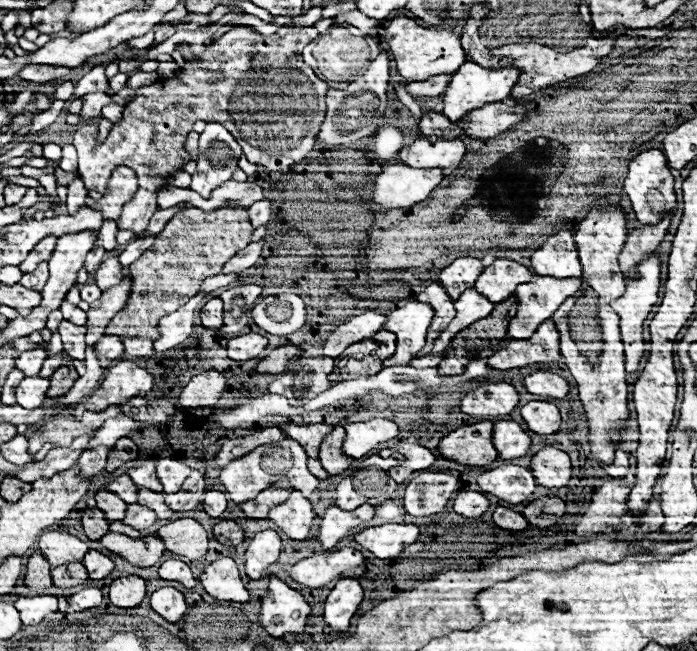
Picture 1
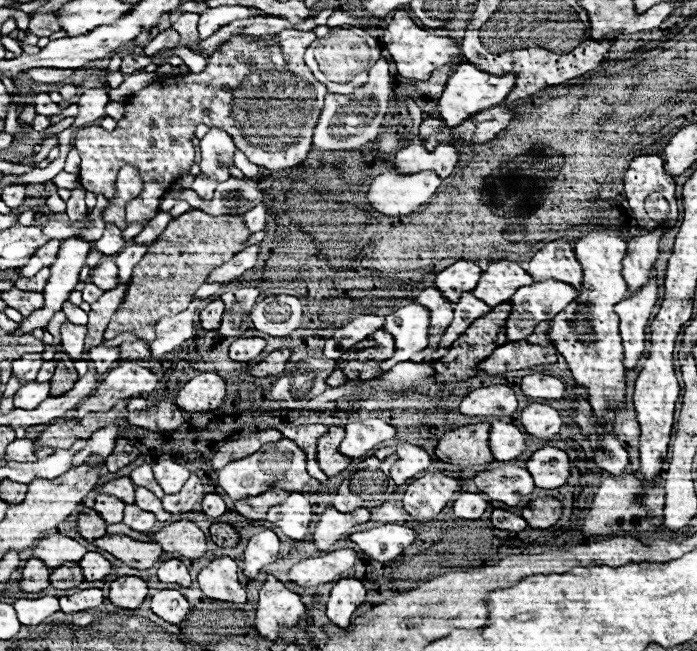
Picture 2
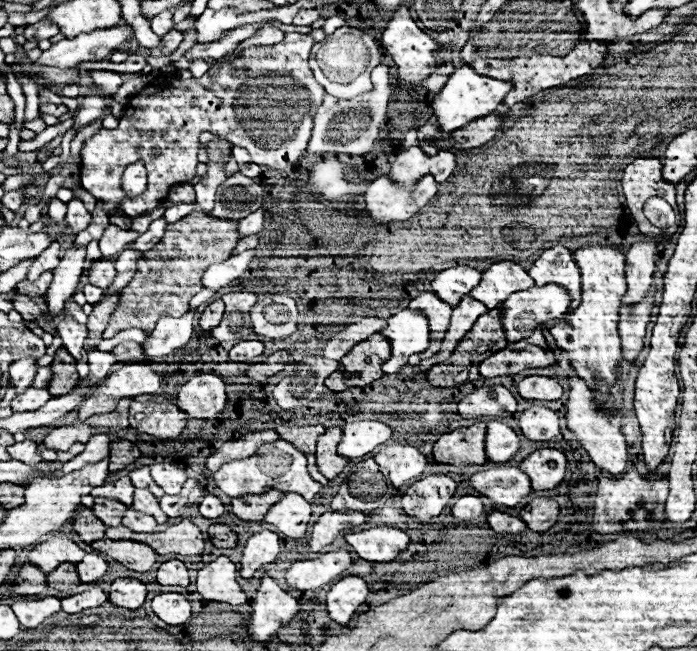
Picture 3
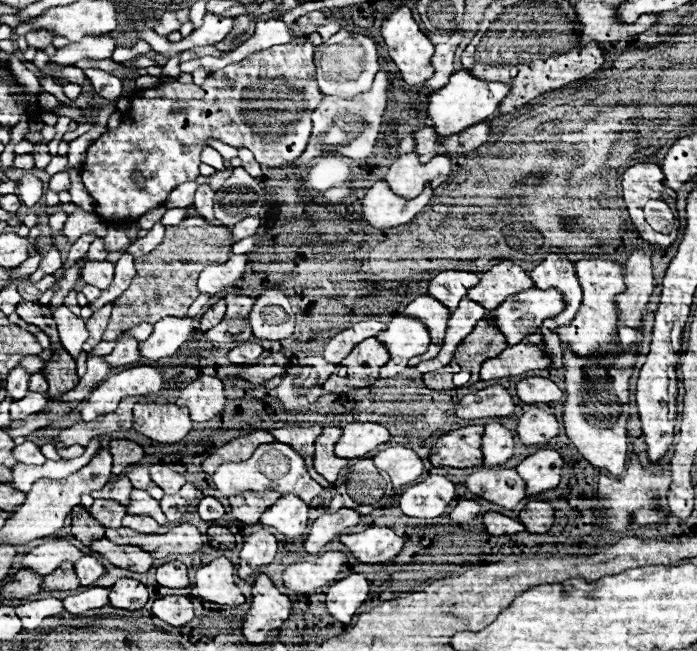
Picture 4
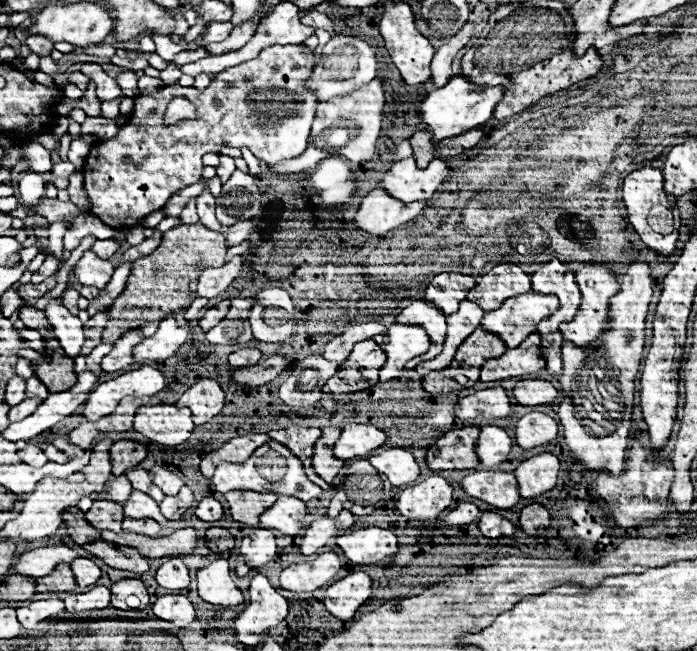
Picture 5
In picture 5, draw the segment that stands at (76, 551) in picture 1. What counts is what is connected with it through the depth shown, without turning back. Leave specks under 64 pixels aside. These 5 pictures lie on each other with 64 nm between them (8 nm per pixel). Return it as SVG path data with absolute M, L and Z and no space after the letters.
M60 544L60 546L46 546L46 548L36 548L30 552L24 552L14 570L20 576L28 576L28 578L40 578L50 574L58 564L62 562L70 562L78 558L78 554L74 550L70 550L68 546Z

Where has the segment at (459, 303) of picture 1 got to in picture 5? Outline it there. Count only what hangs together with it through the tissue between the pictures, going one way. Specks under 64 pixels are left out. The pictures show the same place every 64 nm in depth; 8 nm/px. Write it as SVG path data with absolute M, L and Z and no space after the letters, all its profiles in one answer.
M462 300L460 310L448 316L448 334L446 334L446 340L444 340L442 354L436 356L434 360L420 362L416 366L416 372L420 376L426 376L430 372L448 368L452 358L454 358L454 354L456 354L456 350L458 350L458 344L462 344L462 340L466 340L466 336L470 336L478 328L482 316L484 316L482 308L478 308L470 300Z

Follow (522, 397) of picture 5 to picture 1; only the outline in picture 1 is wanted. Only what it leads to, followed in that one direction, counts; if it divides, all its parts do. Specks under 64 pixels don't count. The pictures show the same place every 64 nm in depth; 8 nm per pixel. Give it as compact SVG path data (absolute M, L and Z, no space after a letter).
M534 372L524 378L524 386L526 386L528 394L548 396L548 398L556 398L556 400L562 400L568 396L566 380L552 372Z

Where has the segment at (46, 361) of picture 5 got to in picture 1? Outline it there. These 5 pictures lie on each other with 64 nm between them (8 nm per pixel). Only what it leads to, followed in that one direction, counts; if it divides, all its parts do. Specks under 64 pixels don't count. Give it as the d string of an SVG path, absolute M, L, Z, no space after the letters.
M60 366L54 376L50 378L50 388L48 388L48 398L58 398L64 396L72 384L78 380L78 372L74 366Z

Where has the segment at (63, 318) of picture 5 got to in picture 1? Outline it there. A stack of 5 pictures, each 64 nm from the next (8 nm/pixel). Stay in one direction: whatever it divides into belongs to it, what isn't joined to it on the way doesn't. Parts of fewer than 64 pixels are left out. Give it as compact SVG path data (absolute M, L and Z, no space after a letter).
M62 320L58 332L60 332L60 336L62 336L64 350L68 352L68 356L74 358L74 360L84 360L84 348L86 348L84 334L86 334L86 328Z

